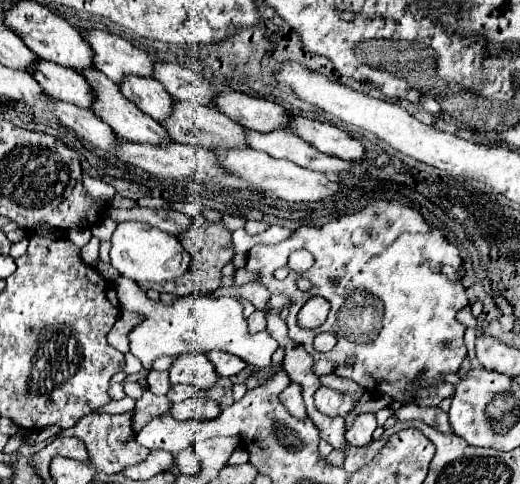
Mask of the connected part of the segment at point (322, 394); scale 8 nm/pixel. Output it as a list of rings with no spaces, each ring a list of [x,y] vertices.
[[[320,386],[314,394],[314,402],[316,402],[316,408],[320,412],[324,412],[326,416],[346,416],[352,408],[354,408],[354,400],[346,394],[340,394],[332,388],[324,388]]]

